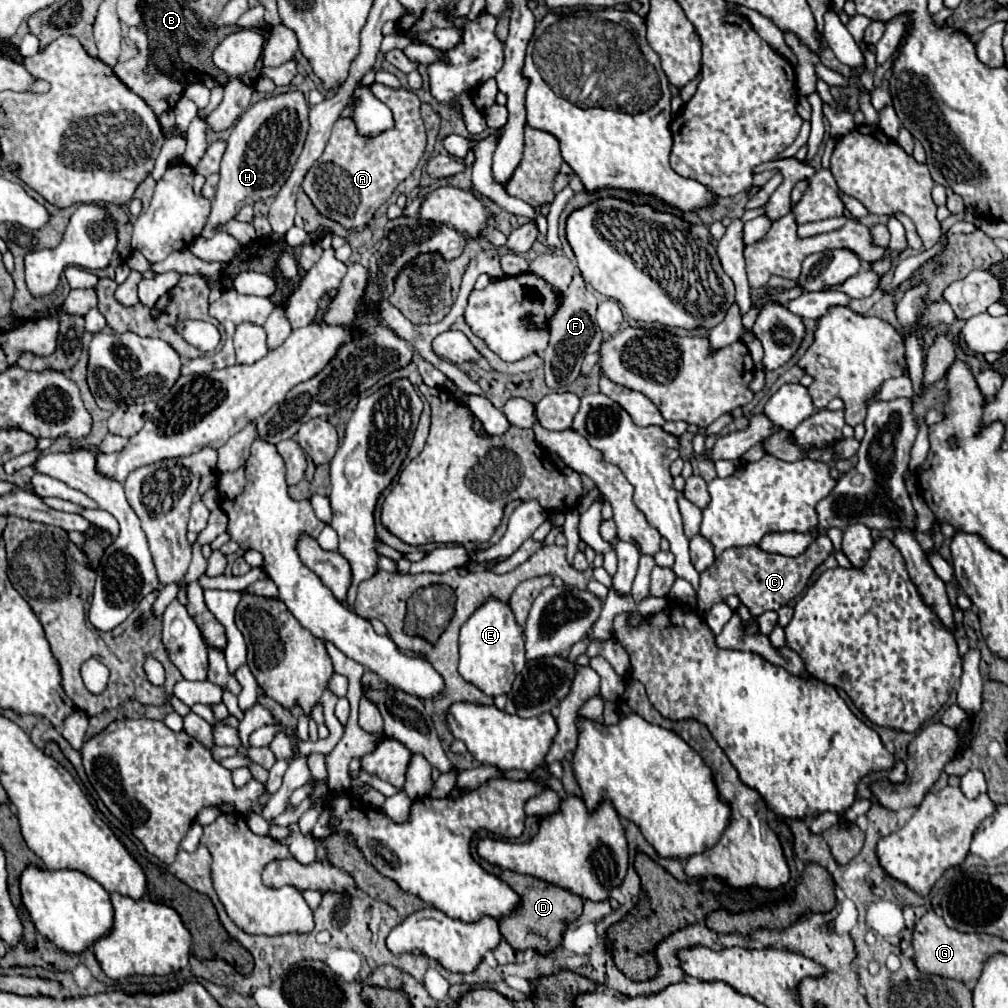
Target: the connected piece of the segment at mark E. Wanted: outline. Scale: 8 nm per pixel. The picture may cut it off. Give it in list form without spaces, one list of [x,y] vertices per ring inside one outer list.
[[[488,596],[488,600],[484,600],[484,604],[480,604],[480,608],[460,628],[460,676],[476,684],[488,696],[500,696],[510,692],[514,678],[524,666],[524,634],[510,604],[496,596]]]

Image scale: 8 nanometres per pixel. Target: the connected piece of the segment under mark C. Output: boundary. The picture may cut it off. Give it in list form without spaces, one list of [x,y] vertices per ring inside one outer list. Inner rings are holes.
[[[820,532],[816,540],[808,546],[808,552],[800,556],[772,556],[770,552],[760,552],[756,546],[748,548],[728,548],[724,550],[708,568],[708,572],[700,572],[700,588],[698,588],[698,610],[708,612],[712,604],[722,602],[726,596],[736,594],[740,604],[744,604],[752,616],[760,616],[768,610],[778,610],[780,606],[794,600],[808,584],[808,578],[822,564],[828,554],[832,554],[830,538]]]

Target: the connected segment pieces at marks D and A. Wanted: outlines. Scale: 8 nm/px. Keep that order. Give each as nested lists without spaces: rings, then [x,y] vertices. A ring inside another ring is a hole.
[[[500,870],[498,878],[504,880],[518,896],[520,904],[516,910],[510,912],[510,916],[504,916],[498,920],[502,936],[508,940],[508,944],[516,950],[526,950],[526,948],[536,948],[540,952],[552,952],[556,946],[560,946],[562,932],[566,924],[576,920],[582,912],[582,898],[572,894],[566,888],[554,886],[550,882],[544,882],[534,876],[518,874],[512,870]]]
[[[372,84],[372,94],[384,102],[394,114],[394,126],[380,136],[360,136],[352,118],[338,118],[332,136],[304,182],[302,188],[320,210],[320,214],[340,222],[344,228],[368,224],[380,204],[384,204],[396,186],[412,174],[426,148],[426,132],[420,118],[420,100],[404,88]]]

